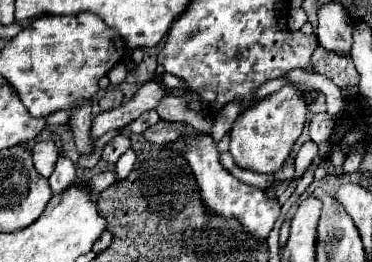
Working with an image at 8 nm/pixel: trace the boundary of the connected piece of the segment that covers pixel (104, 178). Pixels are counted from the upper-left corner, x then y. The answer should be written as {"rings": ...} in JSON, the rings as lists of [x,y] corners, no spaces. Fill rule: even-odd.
{"rings":[[[105,171],[105,173],[97,173],[91,181],[89,181],[89,189],[91,189],[91,193],[101,193],[101,191],[105,191],[109,185],[113,185],[115,183],[115,173],[113,171]]]}

